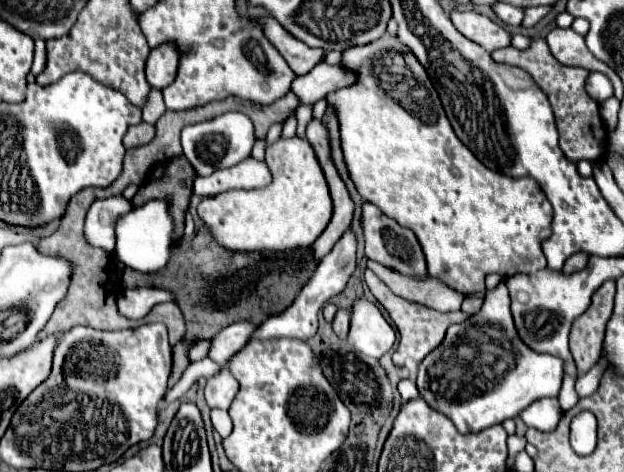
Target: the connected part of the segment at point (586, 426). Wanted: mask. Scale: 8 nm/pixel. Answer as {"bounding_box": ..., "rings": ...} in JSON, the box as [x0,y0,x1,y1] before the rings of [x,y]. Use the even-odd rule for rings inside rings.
{"bounding_box":[570,411,597,456],"rings":[[[587,411],[575,416],[571,422],[570,435],[572,435],[570,444],[577,454],[582,456],[591,454],[597,444],[597,420],[595,416]]]}

